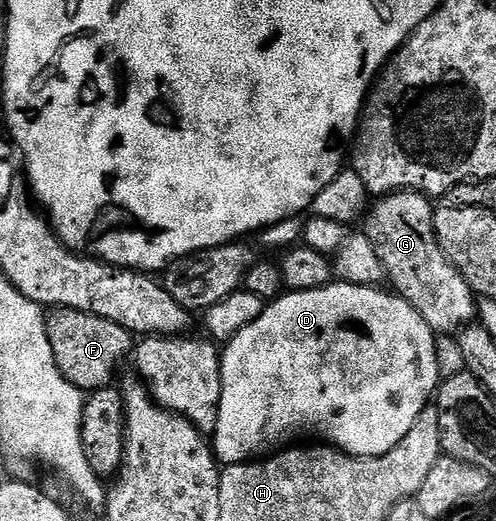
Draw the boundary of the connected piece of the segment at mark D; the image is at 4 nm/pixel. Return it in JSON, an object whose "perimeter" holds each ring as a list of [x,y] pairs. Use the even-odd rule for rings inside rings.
{"perimeter":[[[331,282],[326,288],[308,290],[307,292],[287,291],[277,300],[267,303],[262,309],[260,318],[240,334],[236,334],[225,345],[222,357],[222,393],[220,394],[220,414],[216,430],[212,434],[214,455],[223,465],[244,464],[259,458],[265,458],[279,450],[285,449],[291,442],[302,442],[305,436],[315,436],[315,441],[339,448],[349,456],[383,456],[392,450],[412,430],[412,422],[435,399],[440,383],[438,374],[438,345],[436,333],[420,318],[420,314],[407,300],[389,291],[382,292],[381,287],[365,288],[355,284]]]}

